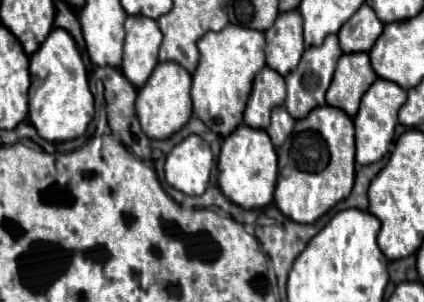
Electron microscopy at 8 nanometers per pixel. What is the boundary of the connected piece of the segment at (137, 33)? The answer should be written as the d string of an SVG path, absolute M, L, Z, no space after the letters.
M128 16L126 18L126 42L122 72L124 76L140 88L144 80L152 74L152 68L158 64L158 48L162 42L162 32L156 20L146 16Z

